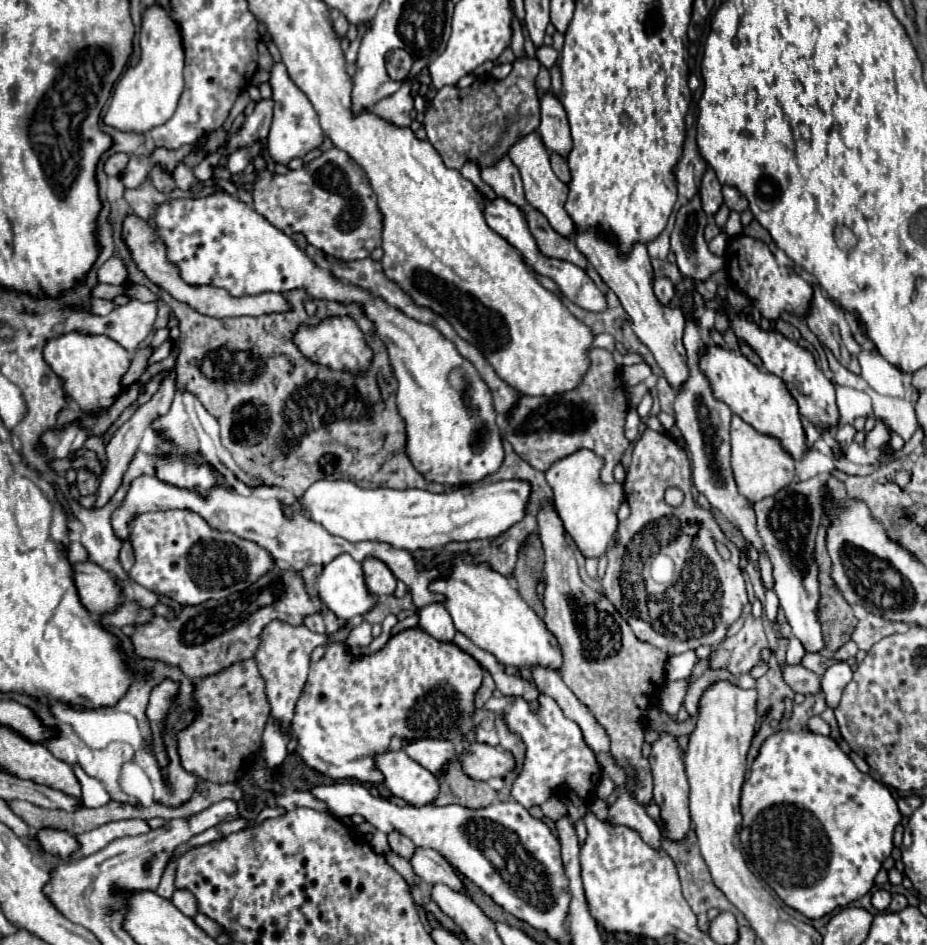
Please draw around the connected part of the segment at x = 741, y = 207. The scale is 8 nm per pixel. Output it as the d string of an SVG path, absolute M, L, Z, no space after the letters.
M722 186L722 194L724 194L724 204L730 208L730 210L736 210L736 212L744 212L748 208L748 200L732 186Z

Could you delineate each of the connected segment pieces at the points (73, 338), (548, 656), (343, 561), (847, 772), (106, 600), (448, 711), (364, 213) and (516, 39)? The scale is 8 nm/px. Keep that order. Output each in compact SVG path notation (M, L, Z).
M78 332L54 338L44 348L44 358L50 368L64 380L66 394L76 400L80 410L88 416L106 414L122 392L122 376L130 368L130 354L108 336L86 336Z
M470 556L446 562L440 568L442 574L452 568L452 574L448 580L440 578L432 582L430 590L446 596L444 606L458 632L466 634L478 648L492 652L504 666L514 666L516 670L546 666L556 672L562 668L562 652L554 634L546 630L542 618L538 618L538 614L522 600L508 578L490 570L488 564L472 564Z
M340 554L324 566L316 590L324 604L340 620L364 616L378 604L378 598L374 598L374 594L366 590L360 562L354 562L350 554Z
M780 730L772 736L768 736L764 740L764 744L760 746L760 752L758 756L754 758L752 762L752 770L750 770L750 776L748 780L744 782L742 786L742 798L740 798L740 814L742 814L742 830L740 830L740 842L742 842L742 848L744 852L748 854L754 870L758 872L758 876L768 884L772 886L772 890L780 896L780 900L802 912L804 916L808 918L822 918L824 914L830 914L834 908L842 908L858 898L862 898L864 894L870 892L870 888L874 886L874 878L882 866L882 862L890 856L892 852L892 834L894 834L894 828L896 824L902 820L902 814L896 806L896 800L892 798L890 790L882 784L882 782L876 782L870 774L862 774L854 762L838 748L838 744L830 738L830 736L820 736L820 734L814 734L810 730L800 730L800 732L790 732L790 730Z
M94 562L74 564L74 582L84 608L94 616L110 614L122 598L122 586L118 580Z
M408 628L392 636L386 646L374 654L354 658L344 642L326 646L322 660L310 664L308 682L296 704L292 720L292 736L298 738L296 752L316 772L342 780L358 780L382 784L382 772L374 766L378 754L390 752L390 738L398 736L402 742L418 738L440 740L476 740L476 706L474 696L482 686L484 668L462 648L452 642L434 640L420 628Z
M338 148L324 152L320 158L308 162L304 168L290 170L284 176L270 174L268 170L264 170L254 182L254 210L262 214L272 226L278 226L278 230L282 230L284 234L304 234L308 244L312 244L328 256L340 260L362 260L368 258L372 250L382 244L382 212L378 210L378 202L364 174L366 172L346 152Z
M514 15L512 18L512 40L511 40L511 48L516 57L525 56L524 42L525 37L522 33L522 29L517 17Z

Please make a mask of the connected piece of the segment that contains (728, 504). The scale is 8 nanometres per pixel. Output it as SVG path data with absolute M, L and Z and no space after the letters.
M686 318L682 340L686 346L686 364L690 366L690 378L686 378L686 382L682 384L682 390L676 390L674 412L676 412L676 426L680 428L686 444L688 444L690 456L692 456L694 486L698 488L700 494L704 494L708 498L712 508L718 508L740 530L744 540L750 542L758 550L762 584L766 590L772 590L774 588L772 566L770 566L770 558L766 558L766 554L762 554L762 538L758 538L754 508L742 494L738 494L736 482L732 476L732 468L730 468L730 418L732 418L732 412L724 402L714 398L710 382L708 382L706 374L702 374L700 364L698 364L704 350L708 346L712 346L712 332L710 332L710 328L704 328L700 324L700 320Z

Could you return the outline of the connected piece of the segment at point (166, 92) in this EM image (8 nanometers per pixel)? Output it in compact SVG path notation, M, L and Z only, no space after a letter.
M158 4L148 6L142 14L140 62L134 68L128 68L126 74L118 80L104 122L122 132L146 134L154 126L160 126L166 120L170 120L184 90L182 68L184 68L184 50L182 50L182 32L178 30L178 24L170 18L164 6Z

